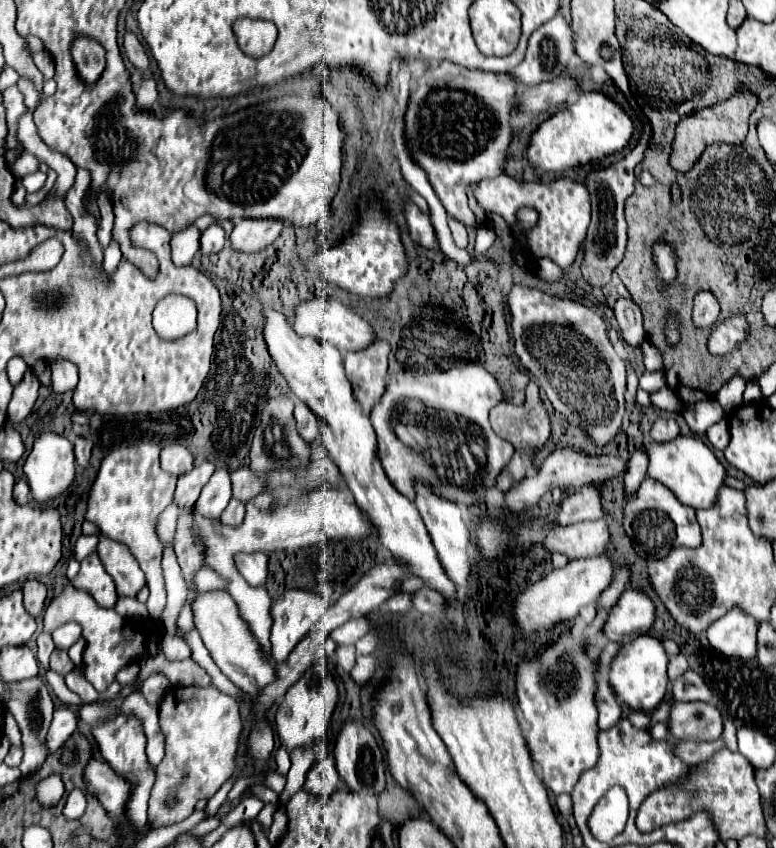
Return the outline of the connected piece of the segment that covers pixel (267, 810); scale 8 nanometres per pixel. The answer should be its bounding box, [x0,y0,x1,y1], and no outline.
[257,803,279,829]

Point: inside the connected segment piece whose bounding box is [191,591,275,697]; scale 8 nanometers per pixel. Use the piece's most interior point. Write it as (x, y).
(232, 646)

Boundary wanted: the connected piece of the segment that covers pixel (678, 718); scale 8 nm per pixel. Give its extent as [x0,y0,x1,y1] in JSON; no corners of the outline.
[669,701,723,741]

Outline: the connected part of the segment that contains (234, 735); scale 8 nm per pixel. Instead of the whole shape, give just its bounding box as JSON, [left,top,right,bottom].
[149,687,241,829]

